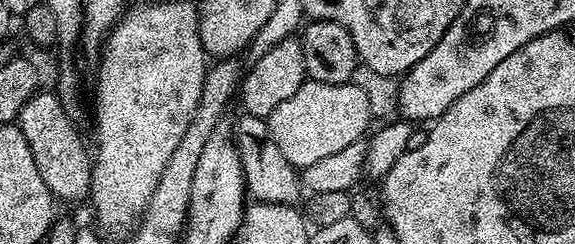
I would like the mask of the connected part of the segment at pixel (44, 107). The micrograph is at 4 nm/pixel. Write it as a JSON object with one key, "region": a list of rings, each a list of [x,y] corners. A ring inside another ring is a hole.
{"region":[[[47,89],[41,90],[22,109],[18,126],[26,137],[26,145],[30,145],[30,153],[34,153],[34,165],[38,165],[38,173],[42,173],[42,181],[46,181],[46,189],[57,199],[89,198],[92,189],[93,156],[84,148],[84,139],[78,128],[72,124],[73,116],[65,109],[59,94],[52,95]]]}

